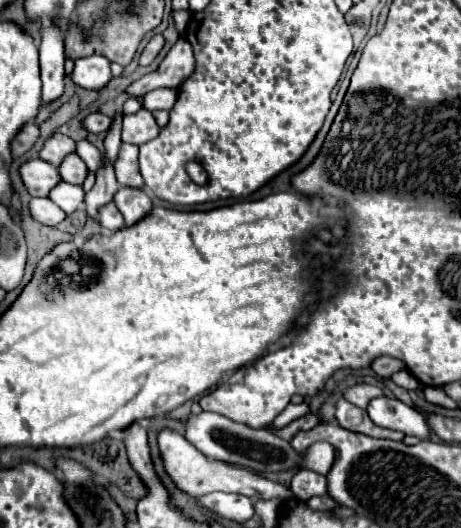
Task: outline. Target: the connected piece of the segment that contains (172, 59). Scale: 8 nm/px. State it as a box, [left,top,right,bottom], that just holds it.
[124,40,196,98]

